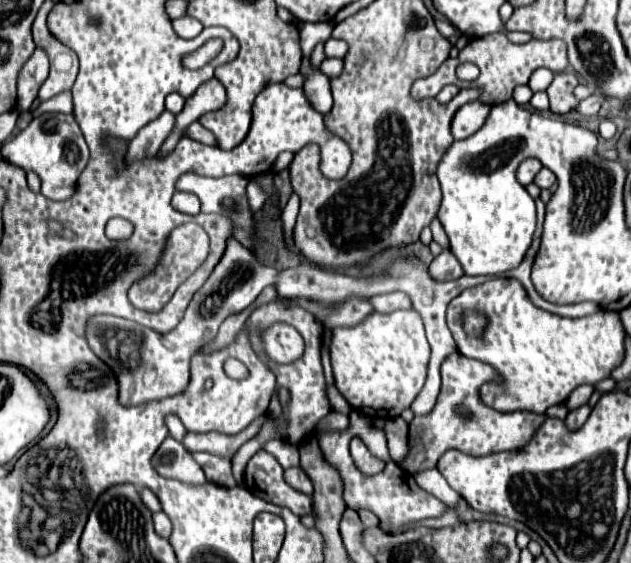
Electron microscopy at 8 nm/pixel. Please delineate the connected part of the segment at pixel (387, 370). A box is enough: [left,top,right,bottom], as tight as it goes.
[331,310,429,418]

